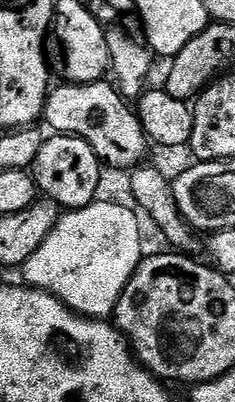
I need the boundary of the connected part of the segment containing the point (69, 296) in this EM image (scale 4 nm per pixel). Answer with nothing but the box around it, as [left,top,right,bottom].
[22,202,142,319]

